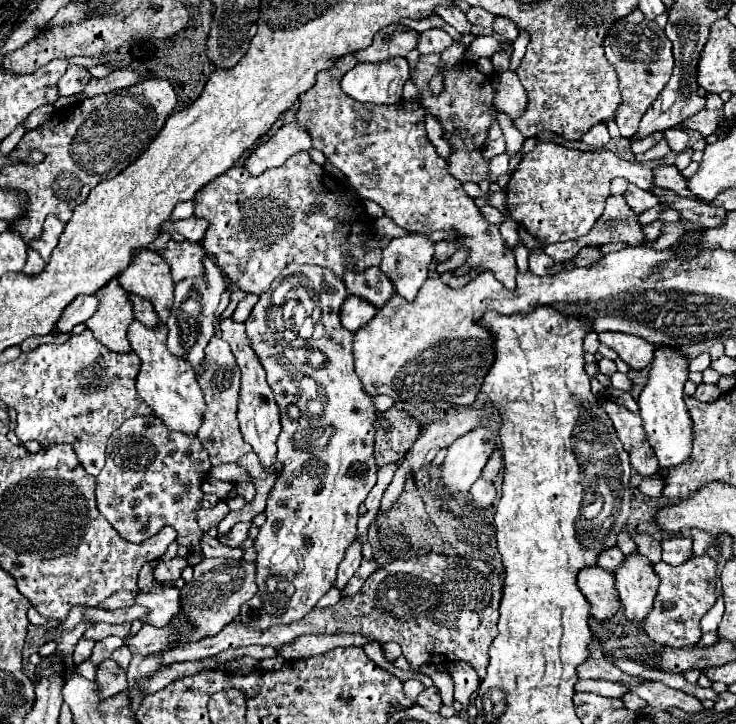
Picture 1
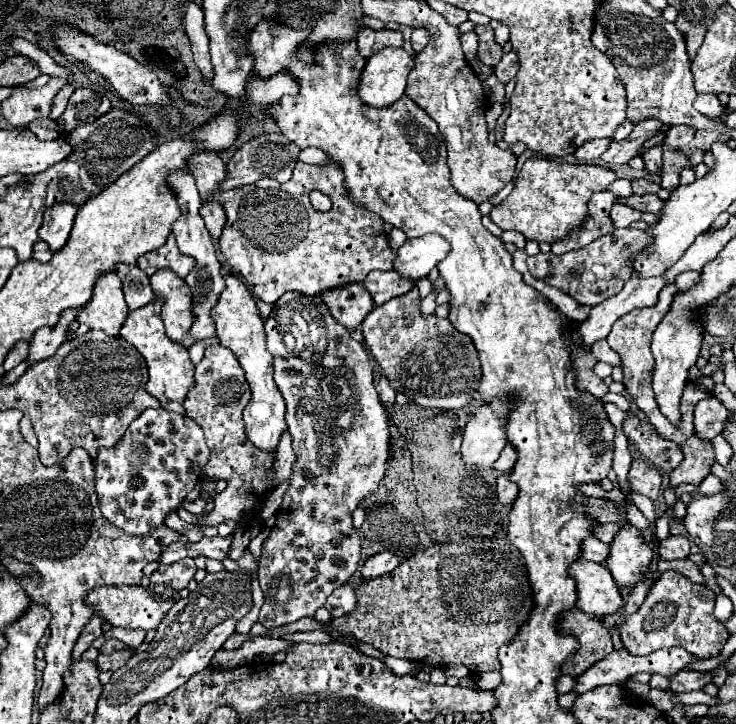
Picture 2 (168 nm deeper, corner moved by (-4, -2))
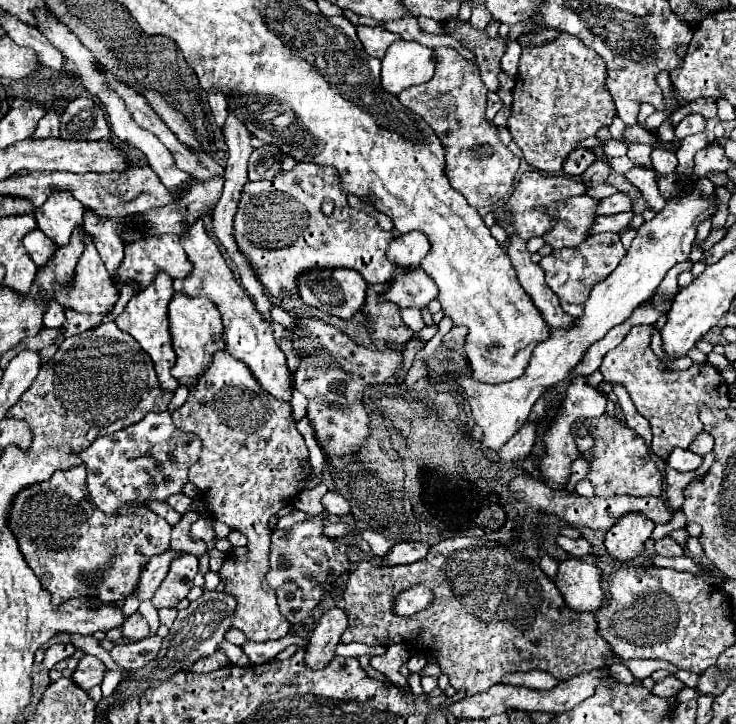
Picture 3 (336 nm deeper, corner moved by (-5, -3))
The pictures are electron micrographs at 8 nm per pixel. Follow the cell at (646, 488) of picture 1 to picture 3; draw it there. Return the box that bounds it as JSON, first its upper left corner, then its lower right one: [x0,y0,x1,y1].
[581,414,663,498]

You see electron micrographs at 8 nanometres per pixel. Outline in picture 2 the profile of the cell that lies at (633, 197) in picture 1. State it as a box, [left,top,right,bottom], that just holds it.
[610,203,642,227]

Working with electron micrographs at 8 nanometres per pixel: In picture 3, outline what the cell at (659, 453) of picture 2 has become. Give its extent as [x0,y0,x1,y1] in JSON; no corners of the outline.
[665,448,703,472]

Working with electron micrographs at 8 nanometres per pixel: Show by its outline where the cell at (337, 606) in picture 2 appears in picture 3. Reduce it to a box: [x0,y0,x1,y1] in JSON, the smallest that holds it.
[305,608,347,670]

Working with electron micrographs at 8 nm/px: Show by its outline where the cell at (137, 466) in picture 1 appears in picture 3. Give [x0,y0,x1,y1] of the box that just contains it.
[81,412,201,514]

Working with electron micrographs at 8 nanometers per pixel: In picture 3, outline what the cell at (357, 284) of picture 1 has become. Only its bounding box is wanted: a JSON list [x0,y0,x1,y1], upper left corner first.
[383,268,437,308]

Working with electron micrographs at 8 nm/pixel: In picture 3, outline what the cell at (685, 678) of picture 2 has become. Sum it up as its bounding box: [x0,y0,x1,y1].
[651,676,683,698]

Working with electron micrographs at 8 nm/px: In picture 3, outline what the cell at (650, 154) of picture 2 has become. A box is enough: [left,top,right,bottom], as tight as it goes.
[625,166,665,212]

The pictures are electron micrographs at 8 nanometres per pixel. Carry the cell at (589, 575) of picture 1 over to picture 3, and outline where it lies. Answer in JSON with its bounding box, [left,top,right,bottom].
[555,560,605,612]

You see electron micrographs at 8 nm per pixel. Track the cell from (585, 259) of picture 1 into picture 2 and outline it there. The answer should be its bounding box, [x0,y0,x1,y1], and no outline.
[528,227,652,307]

